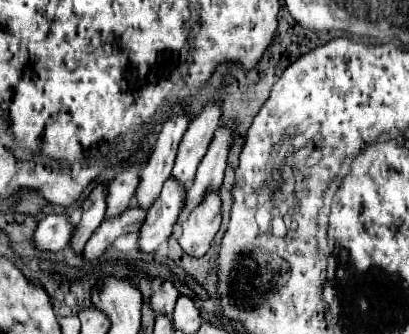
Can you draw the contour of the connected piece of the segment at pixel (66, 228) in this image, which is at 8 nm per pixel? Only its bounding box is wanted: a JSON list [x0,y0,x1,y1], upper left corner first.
[35,213,75,251]

